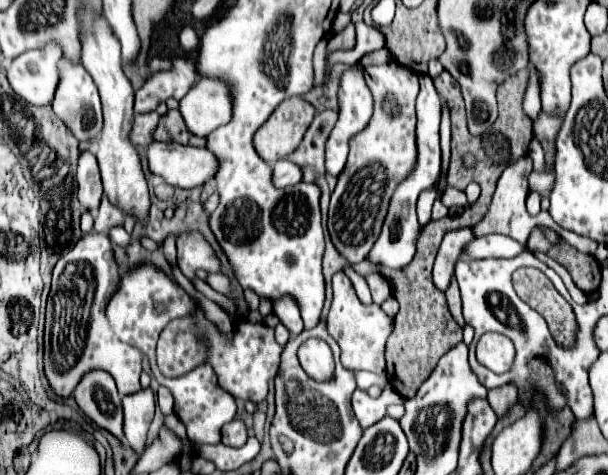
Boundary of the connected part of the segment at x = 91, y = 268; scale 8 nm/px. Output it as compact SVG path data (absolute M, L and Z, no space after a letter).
M89 232L85 234L69 252L65 252L59 262L53 268L53 284L51 284L51 294L47 300L47 322L45 322L45 374L49 378L51 388L59 396L69 396L75 386L79 384L81 376L87 370L99 368L109 372L119 388L119 394L133 394L141 388L139 384L139 374L141 374L141 360L143 354L133 348L133 352L127 350L123 342L119 342L115 336L111 336L107 318L105 318L105 306L109 298L115 294L119 288L119 266L113 256L113 244L107 234L103 232Z

